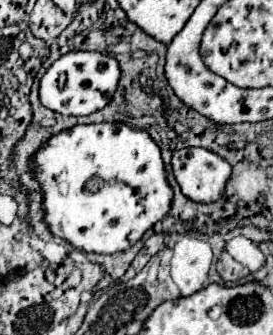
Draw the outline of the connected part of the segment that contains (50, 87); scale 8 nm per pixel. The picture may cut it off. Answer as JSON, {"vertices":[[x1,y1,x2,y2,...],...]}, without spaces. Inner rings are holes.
{"vertices":[[70,51,62,55,58,61,52,63,52,67,46,71,46,75,40,81,40,101,52,111,58,111,62,115,90,115,98,109,102,109,110,97,116,91,120,79,120,67,118,61,102,55,102,53,90,53,90,51]]}

